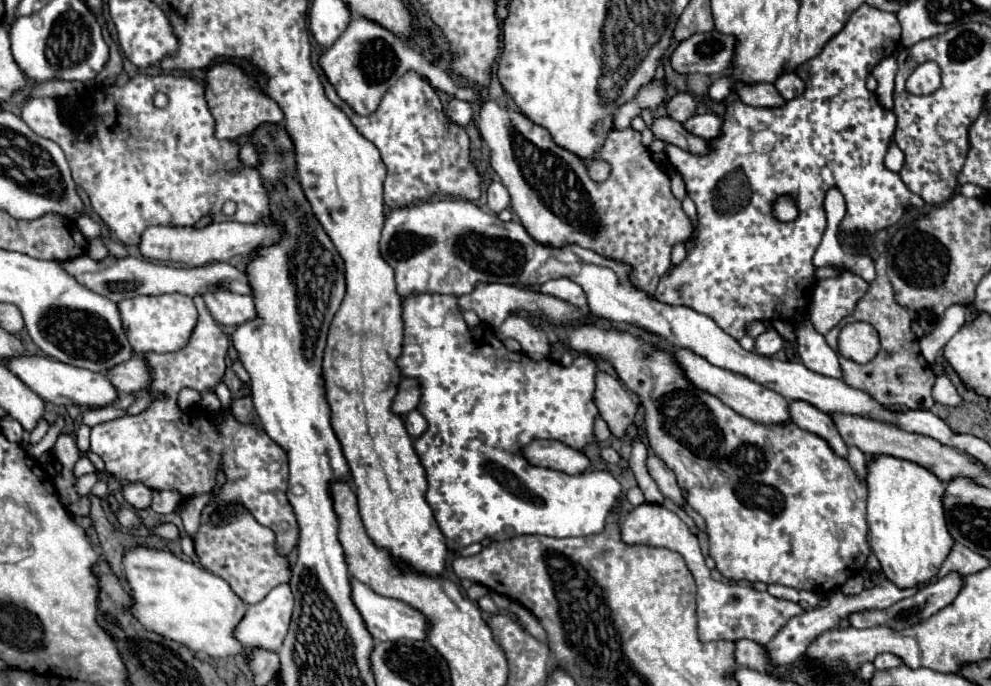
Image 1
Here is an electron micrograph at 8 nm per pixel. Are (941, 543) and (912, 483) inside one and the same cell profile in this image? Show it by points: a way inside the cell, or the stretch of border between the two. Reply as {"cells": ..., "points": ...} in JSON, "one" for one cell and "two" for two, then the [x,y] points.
{"cells":"one","points":[[930,544],[911,519],[897,508],[908,482]]}

